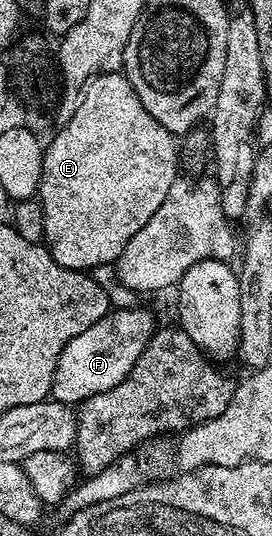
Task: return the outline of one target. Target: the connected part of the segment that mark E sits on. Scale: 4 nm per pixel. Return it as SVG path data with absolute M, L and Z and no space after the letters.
M120 71L96 76L84 88L74 117L59 130L52 144L44 147L38 192L38 202L45 217L43 242L58 265L88 273L93 270L91 267L115 264L130 237L158 213L158 205L166 201L170 185L178 178L178 143L171 131L146 113L146 105L138 101L138 93L134 93L130 81Z

